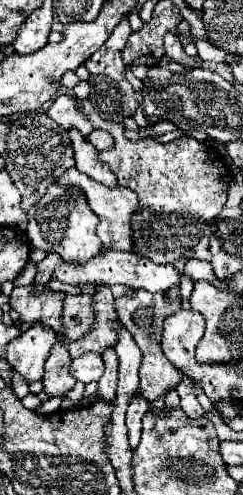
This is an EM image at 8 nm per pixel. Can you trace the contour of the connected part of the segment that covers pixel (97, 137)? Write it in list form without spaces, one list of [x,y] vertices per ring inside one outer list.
[[[95,130],[95,132],[91,132],[89,142],[91,142],[97,150],[109,150],[109,148],[113,148],[113,138],[111,138],[111,134],[105,132],[105,130]]]

